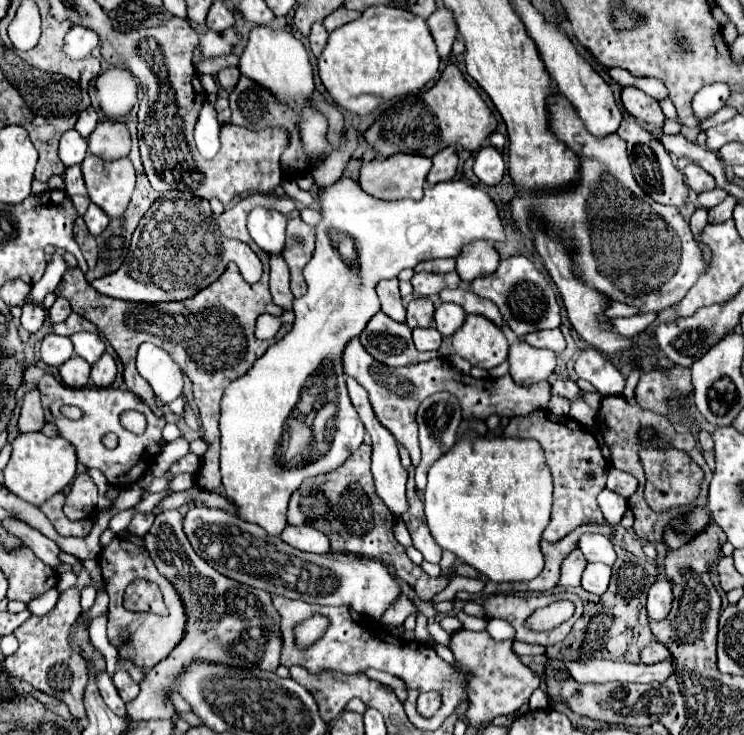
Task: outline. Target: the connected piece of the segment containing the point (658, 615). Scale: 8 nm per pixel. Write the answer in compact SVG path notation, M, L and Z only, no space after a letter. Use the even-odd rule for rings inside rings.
M657 578L647 594L647 616L661 620L671 610L671 584L665 578Z

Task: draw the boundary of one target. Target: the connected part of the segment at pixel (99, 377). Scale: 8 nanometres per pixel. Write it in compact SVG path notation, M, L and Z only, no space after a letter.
M103 354L91 368L91 382L97 386L97 388L109 388L113 382L115 382L115 376L117 376L117 366L115 366L115 360L111 354Z

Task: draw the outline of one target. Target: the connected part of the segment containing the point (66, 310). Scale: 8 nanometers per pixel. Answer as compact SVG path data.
M57 298L55 300L55 304L49 308L49 318L51 318L51 322L53 324L61 324L63 320L67 320L69 318L69 314L71 314L71 306L69 306L69 302L65 300L65 298Z

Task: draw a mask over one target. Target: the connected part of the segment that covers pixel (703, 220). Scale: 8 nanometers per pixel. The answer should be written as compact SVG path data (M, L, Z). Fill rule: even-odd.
M696 208L695 212L691 216L689 225L693 233L696 244L699 244L703 248L703 254L707 256L707 260L711 260L711 252L703 246L703 243L699 240L699 236L703 228L708 224L708 211L705 208Z

